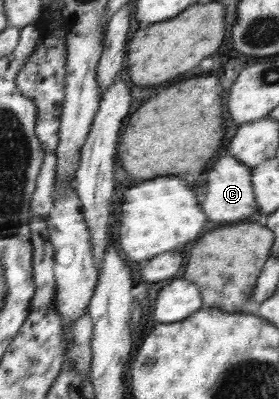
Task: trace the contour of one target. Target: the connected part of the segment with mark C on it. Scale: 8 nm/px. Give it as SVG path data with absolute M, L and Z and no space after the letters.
M224 156L206 174L208 178L204 182L208 184L206 184L206 200L202 202L202 208L206 208L210 222L216 222L216 224L244 222L248 221L254 212L260 211L257 205L256 190L253 188L253 171L248 165L244 165L232 156Z

